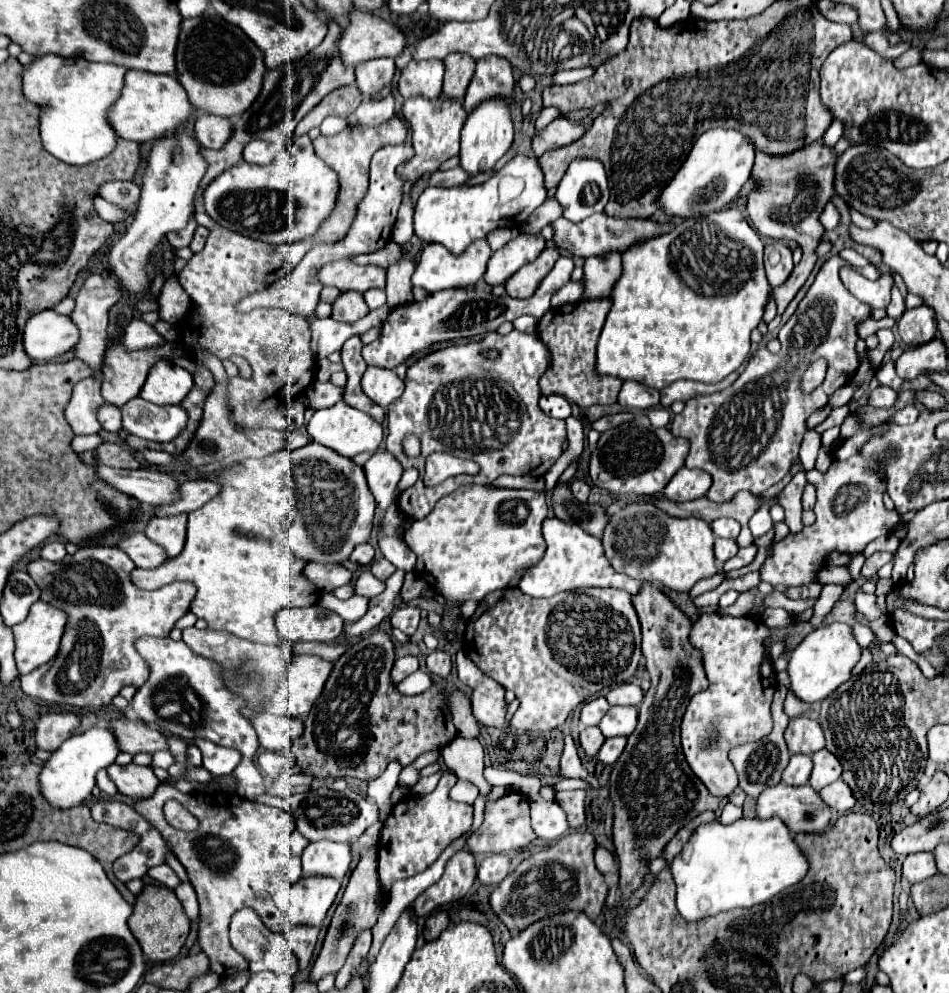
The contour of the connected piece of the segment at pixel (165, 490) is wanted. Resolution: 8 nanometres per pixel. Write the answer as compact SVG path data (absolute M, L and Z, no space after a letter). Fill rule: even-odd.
M97 465L95 467L97 477L101 481L107 481L117 491L149 503L149 505L163 505L175 499L177 483L173 477L165 473L157 473L153 469L117 469L109 465Z

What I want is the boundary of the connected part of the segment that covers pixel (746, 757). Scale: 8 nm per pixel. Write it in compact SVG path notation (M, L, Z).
M777 687L775 697L773 697L773 705L771 705L771 715L773 715L773 723L775 723L775 725L773 725L773 731L771 731L767 737L763 737L761 741L735 747L735 749L731 751L731 755L729 755L731 761L733 761L733 765L735 765L735 769L737 769L737 775L739 775L739 787L741 787L747 795L751 795L753 799L757 799L763 789L767 789L767 787L771 787L771 785L777 785L777 783L781 781L781 773L783 773L783 769L787 767L789 757L791 757L789 749L787 749L787 745L785 745L785 737L783 737L783 735L785 735L785 729L787 729L787 723L789 723L789 717L787 717L785 711L783 711L785 693L787 693L785 687Z

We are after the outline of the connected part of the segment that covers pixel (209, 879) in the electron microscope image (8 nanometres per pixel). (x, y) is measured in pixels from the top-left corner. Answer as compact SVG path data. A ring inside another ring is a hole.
M161 783L151 797L139 799L135 803L135 811L159 829L165 843L187 869L189 881L199 899L201 923L197 939L211 961L211 971L215 971L219 977L227 977L235 971L247 969L247 961L229 943L229 921L239 909L253 907L269 929L279 933L287 931L285 915L271 897L263 899L261 893L271 895L279 887L301 879L301 861L289 853L287 845L289 835L295 831L291 813L225 791L185 795L169 783ZM167 799L179 801L189 813L193 813L201 823L199 829L185 833L171 827L163 815L163 805Z

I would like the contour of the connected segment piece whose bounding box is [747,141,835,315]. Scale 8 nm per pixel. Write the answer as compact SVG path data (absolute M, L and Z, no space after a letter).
M815 141L791 155L785 157L769 157L765 153L757 153L753 179L757 187L749 193L747 209L749 217L759 231L759 235L769 237L769 233L781 233L781 239L795 239L803 247L801 267L795 267L789 275L789 281L781 285L781 289L773 289L773 297L777 303L777 315L781 315L795 293L803 287L809 273L815 267L815 247L823 235L823 227L819 223L819 215L823 205L833 197L833 165L835 153L825 147L821 141Z

